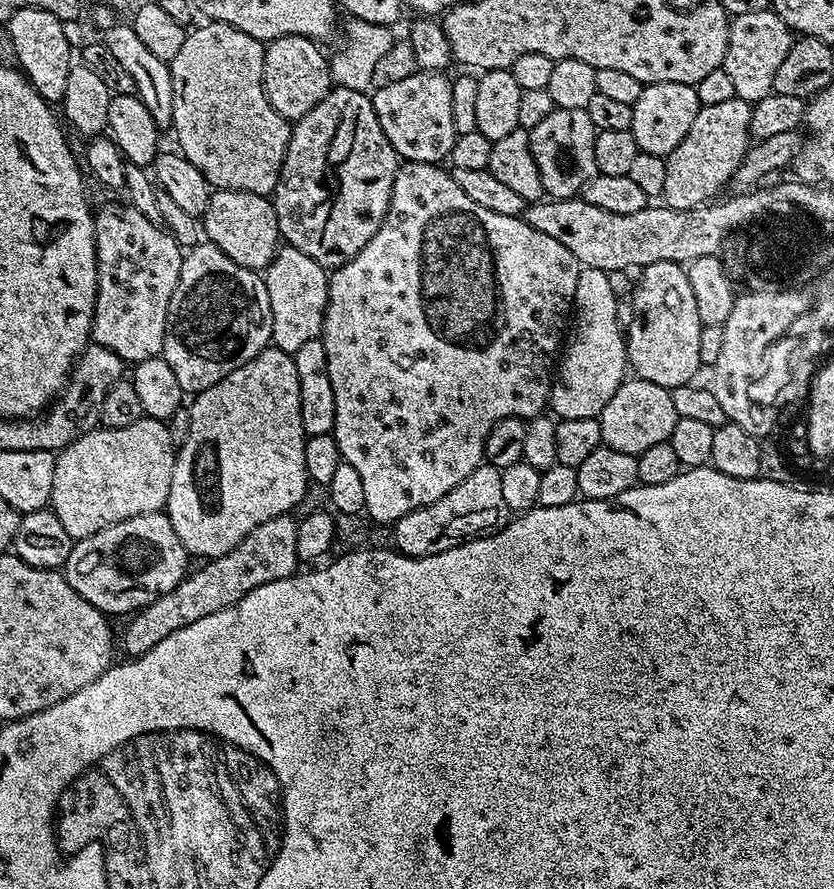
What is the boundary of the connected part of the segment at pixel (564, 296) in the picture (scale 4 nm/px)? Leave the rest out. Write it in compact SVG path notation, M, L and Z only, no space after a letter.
M401 163L394 178L388 213L378 234L362 246L353 260L335 269L328 278L328 305L324 311L322 339L326 350L326 370L330 374L330 386L334 389L334 426L330 435L338 442L341 461L358 470L362 478L364 512L369 521L377 525L395 525L397 520L410 514L410 510L418 510L454 490L454 486L458 486L458 482L462 482L462 478L466 478L466 474L473 472L484 460L486 434L494 430L494 422L502 422L502 418L511 416L529 421L549 407L554 365L562 348L560 335L564 332L564 315L573 311L581 285L581 265L574 254L566 250L566 246L534 230L523 219L494 214L494 210L478 206L478 202L466 198L462 186L454 182L451 171L443 172L442 169L435 164Z

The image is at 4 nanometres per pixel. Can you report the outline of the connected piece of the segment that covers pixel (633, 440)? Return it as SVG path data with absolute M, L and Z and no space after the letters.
M639 378L625 379L614 394L614 398L606 402L598 419L602 430L603 447L622 450L622 454L635 457L650 450L650 446L671 441L672 431L678 422L671 391Z

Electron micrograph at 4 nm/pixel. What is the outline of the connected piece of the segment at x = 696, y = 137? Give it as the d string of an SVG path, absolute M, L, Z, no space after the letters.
M733 99L702 106L698 110L694 126L690 126L686 138L682 138L682 142L678 142L676 149L666 157L666 186L662 200L667 207L678 210L698 208L701 204L715 201L725 191L729 178L734 174L734 170L738 170L742 158L748 153L751 117L752 104L747 100Z

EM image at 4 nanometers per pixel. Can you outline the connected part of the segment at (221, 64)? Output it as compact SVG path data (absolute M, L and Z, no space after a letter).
M207 23L201 28L193 27L185 35L182 50L178 50L170 61L174 86L171 131L176 132L179 151L198 166L198 170L202 170L213 189L229 188L232 192L253 192L271 197L276 191L276 183L280 181L290 124L275 112L264 93L265 45L229 24Z

